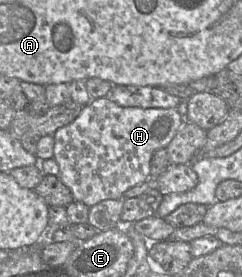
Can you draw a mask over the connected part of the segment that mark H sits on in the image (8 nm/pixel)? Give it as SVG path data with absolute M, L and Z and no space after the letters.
M110 97L91 100L74 121L53 134L53 158L59 165L59 177L70 189L74 201L82 202L88 207L104 200L121 199L129 188L148 181L154 152L167 148L185 120L177 108L123 107Z

